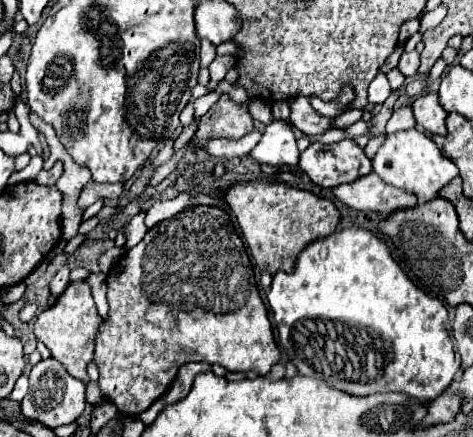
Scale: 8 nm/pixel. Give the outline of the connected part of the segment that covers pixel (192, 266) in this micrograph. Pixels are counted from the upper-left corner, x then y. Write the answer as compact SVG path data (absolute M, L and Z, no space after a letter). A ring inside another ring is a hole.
M189 206L185 210L181 210L179 214L175 214L169 220L163 220L159 224L155 224L151 230L147 230L145 238L129 248L125 252L125 258L119 258L115 262L115 266L111 268L111 272L107 274L107 300L109 300L109 318L101 322L99 330L97 330L97 340L95 340L95 356L93 362L99 368L99 388L101 394L113 402L117 406L117 410L127 416L127 414L141 414L143 410L147 410L165 390L167 390L167 382L171 382L179 370L181 364L187 362L209 362L209 364L219 364L223 368L227 368L229 372L253 372L257 376L265 376L273 364L279 362L281 354L279 348L275 344L273 338L273 330L271 330L271 322L267 318L267 310L259 298L257 292L257 284L255 284L255 276L253 276L253 268L249 262L249 256L245 252L245 246L239 238L239 234L235 232L231 218L225 210L217 208L217 206Z

